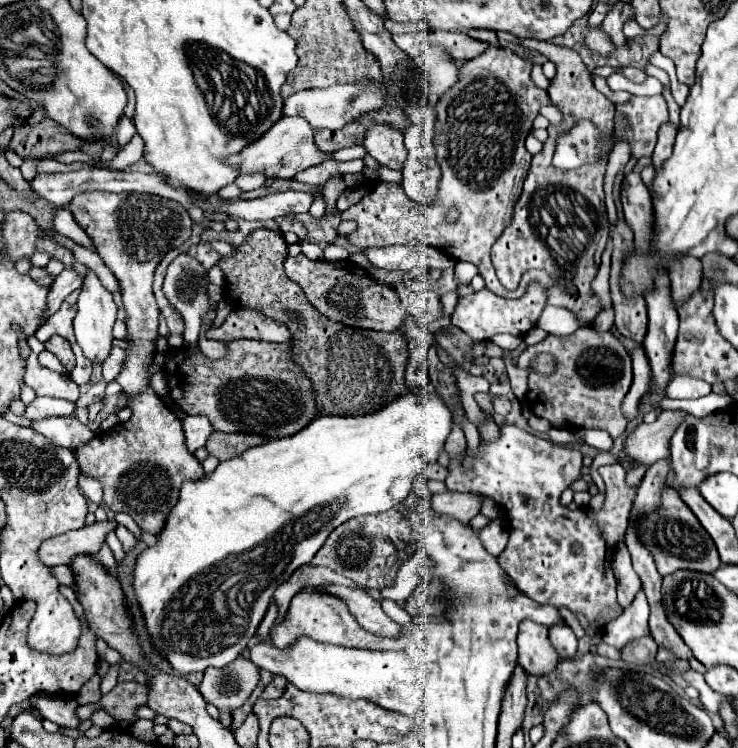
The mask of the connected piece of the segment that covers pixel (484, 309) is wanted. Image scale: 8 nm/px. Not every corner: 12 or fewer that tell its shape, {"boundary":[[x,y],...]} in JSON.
{"boundary":[[531,282],[517,300],[487,288],[461,296],[453,326],[473,340],[527,334],[547,304]]}

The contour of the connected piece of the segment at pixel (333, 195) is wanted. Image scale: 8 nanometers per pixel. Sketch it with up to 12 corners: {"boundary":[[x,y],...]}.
{"boundary":[[341,176],[331,177],[323,186],[325,214],[335,209],[337,198],[347,188]]}

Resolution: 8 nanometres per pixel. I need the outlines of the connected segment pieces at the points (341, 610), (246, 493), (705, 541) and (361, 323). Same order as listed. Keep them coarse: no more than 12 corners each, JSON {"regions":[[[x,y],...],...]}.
{"regions":[[[295,594],[285,622],[271,628],[277,648],[301,636],[317,642],[403,650],[399,638],[361,628],[339,598]],[[441,394],[319,416],[183,482],[133,588],[181,674],[439,458]],[[673,488],[637,534],[661,576],[715,572],[715,542]],[[285,260],[329,320],[395,332],[395,288],[351,260]]]}

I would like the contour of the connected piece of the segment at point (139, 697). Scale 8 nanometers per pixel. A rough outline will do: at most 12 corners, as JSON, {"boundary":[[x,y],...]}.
{"boundary":[[119,682],[99,700],[115,720],[135,722],[135,706],[147,704],[149,688]]}

